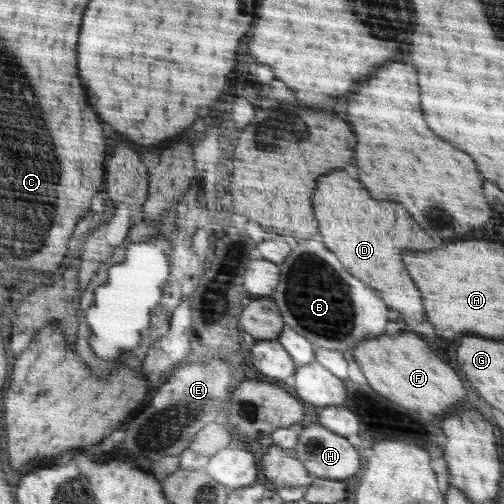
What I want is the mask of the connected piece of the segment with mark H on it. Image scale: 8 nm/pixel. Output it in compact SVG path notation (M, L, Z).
M310 424L303 428L292 451L308 472L317 478L342 480L356 474L360 456L346 438L321 424Z

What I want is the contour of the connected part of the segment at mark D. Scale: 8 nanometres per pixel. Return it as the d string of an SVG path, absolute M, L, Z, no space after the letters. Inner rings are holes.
M358 169L336 170L328 178L320 178L320 190L316 190L316 218L320 218L322 242L328 242L328 250L336 250L344 258L344 266L356 274L362 282L380 292L388 306L408 318L422 320L422 298L406 268L400 254L404 250L430 250L434 240L412 220L412 216L396 202L372 200L368 190L358 182ZM370 210L370 212L360 212Z

